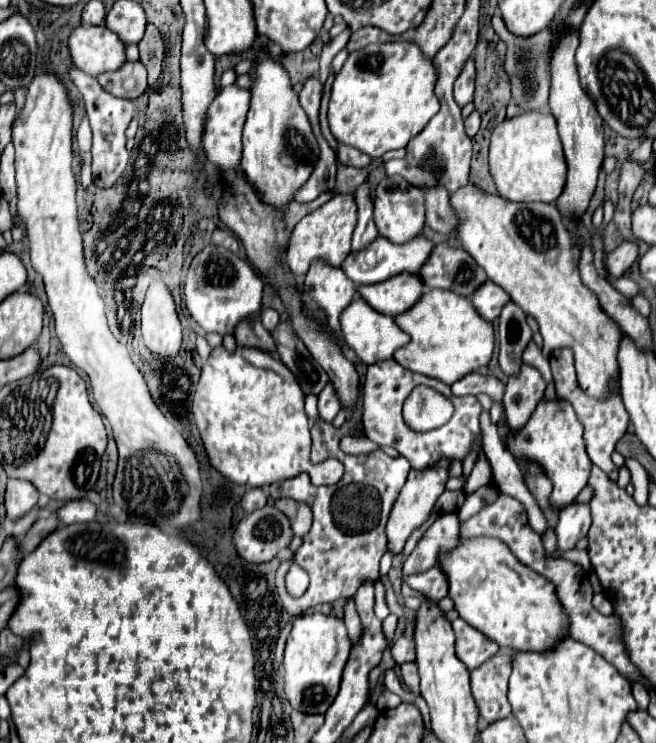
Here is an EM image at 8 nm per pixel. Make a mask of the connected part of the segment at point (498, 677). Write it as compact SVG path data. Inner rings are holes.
M498 651L486 663L470 673L472 697L480 709L480 717L486 723L494 723L510 715L510 703L506 699L506 687L510 677L512 653Z

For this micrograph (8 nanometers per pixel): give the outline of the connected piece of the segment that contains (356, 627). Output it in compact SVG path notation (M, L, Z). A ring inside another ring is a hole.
M348 599L348 603L344 605L344 611L346 611L344 621L346 621L350 643L356 645L360 641L360 637L362 637L362 623L360 623L360 617L358 617L358 613L354 609L354 601L352 599Z

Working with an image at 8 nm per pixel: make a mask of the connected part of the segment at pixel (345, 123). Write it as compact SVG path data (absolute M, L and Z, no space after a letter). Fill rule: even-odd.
M416 43L366 45L350 53L334 77L328 101L330 131L338 143L352 145L372 159L382 157L390 149L402 149L440 109L434 97L434 83L432 61L422 55Z

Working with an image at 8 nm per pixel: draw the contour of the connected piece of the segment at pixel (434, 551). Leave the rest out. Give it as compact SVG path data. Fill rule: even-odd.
M444 513L440 515L434 525L422 535L418 541L416 549L412 555L406 559L402 573L404 575L414 575L414 573L424 573L426 569L434 567L438 561L440 551L450 551L458 543L458 517L456 513Z

